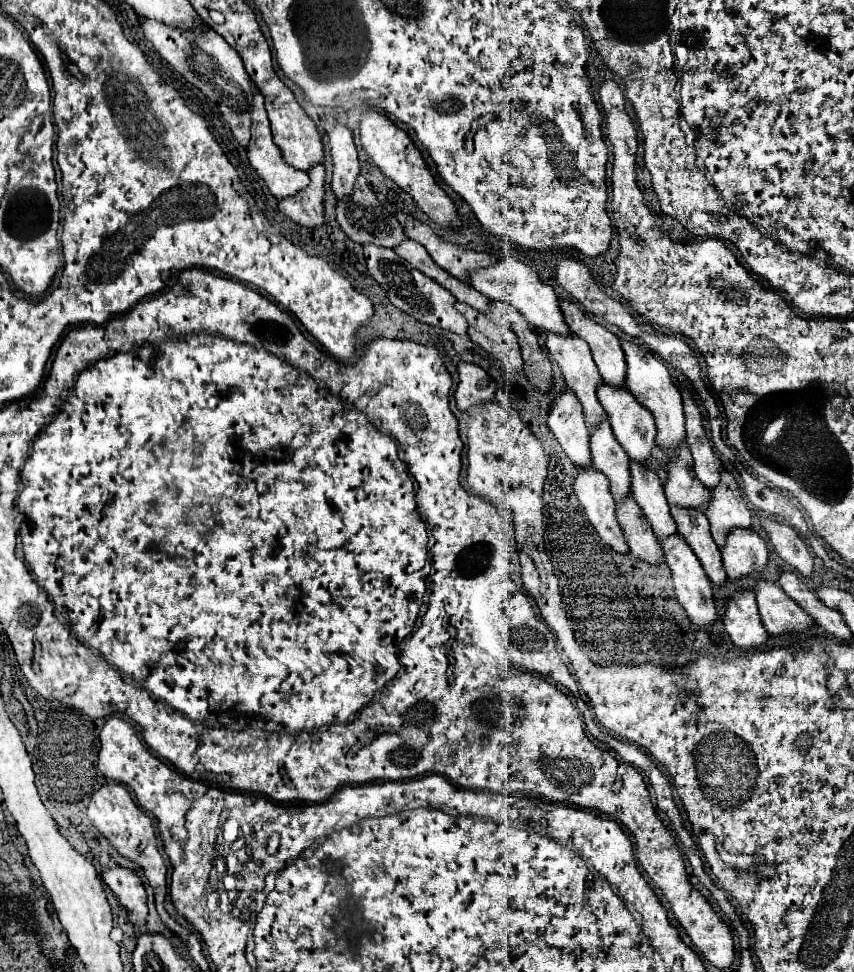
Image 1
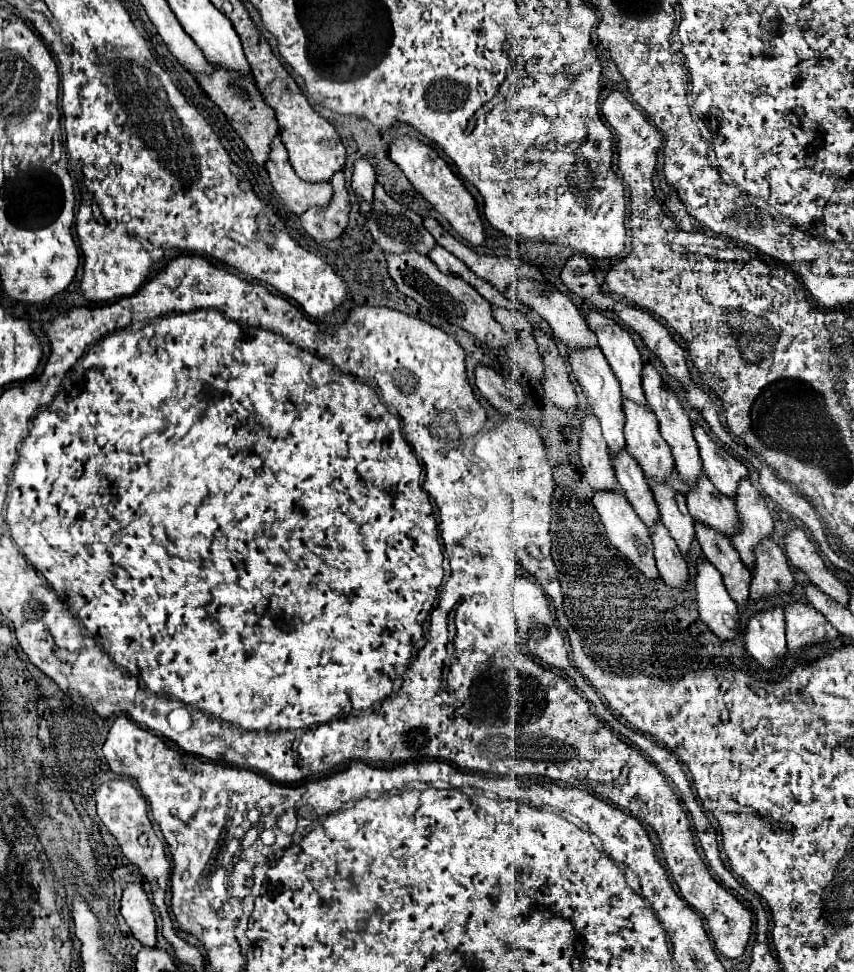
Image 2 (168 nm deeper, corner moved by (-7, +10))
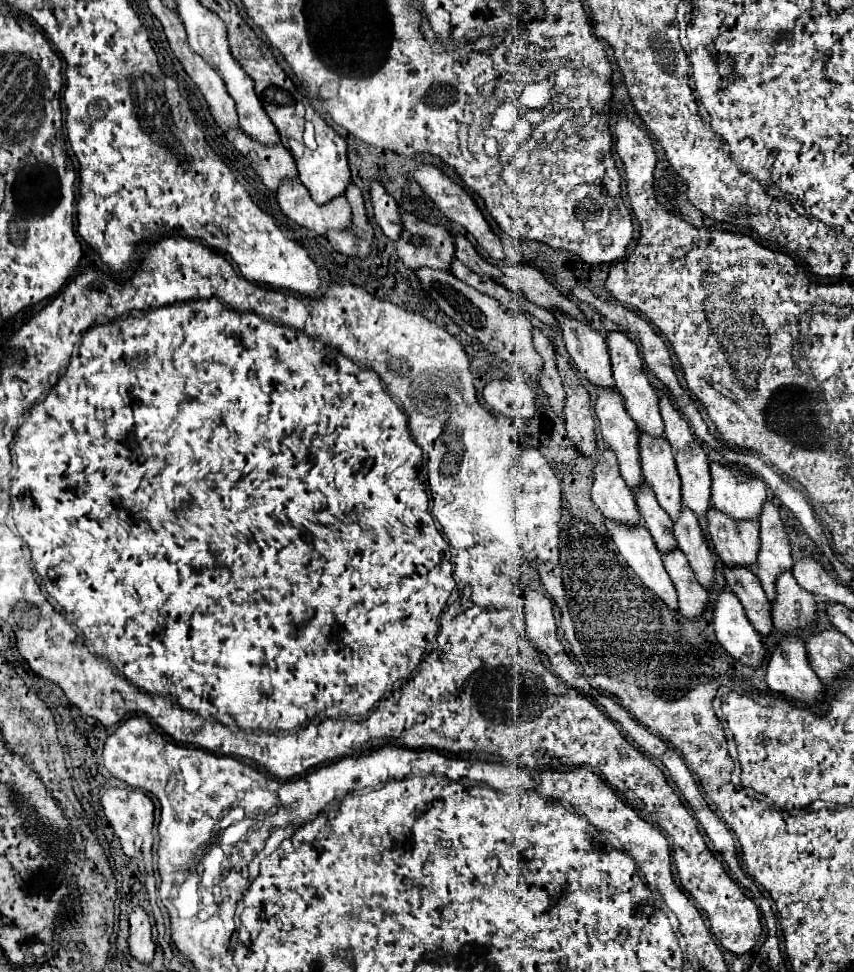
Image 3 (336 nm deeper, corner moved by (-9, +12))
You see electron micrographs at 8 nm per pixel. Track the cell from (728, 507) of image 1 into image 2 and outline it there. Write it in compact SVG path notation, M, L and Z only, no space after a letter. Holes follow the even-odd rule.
M749 480L739 482L735 504L743 522L743 530L731 536L731 542L743 564L751 570L751 564L755 564L755 544L759 544L759 538L771 538L775 524L763 494Z

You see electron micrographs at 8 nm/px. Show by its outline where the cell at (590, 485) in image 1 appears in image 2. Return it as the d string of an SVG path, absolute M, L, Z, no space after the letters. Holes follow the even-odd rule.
M595 492L593 496L593 506L601 516L601 522L605 526L605 534L609 538L609 542L625 556L629 558L649 580L659 580L659 572L655 566L655 558L653 558L653 544L651 544L651 534L649 528L639 520L639 516L635 516L635 510L631 508L631 504L627 502L623 492Z

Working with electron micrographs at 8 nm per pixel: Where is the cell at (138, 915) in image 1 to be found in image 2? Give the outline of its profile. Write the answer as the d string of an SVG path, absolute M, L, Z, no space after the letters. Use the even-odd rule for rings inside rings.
M129 884L121 898L121 914L129 924L133 936L145 948L155 946L155 916L153 904L139 884Z

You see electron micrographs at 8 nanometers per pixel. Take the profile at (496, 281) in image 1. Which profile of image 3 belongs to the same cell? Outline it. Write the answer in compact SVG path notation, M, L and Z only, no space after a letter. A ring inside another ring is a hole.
M551 310L565 338L567 352L577 370L597 386L613 386L605 338L589 324L569 318L561 310Z

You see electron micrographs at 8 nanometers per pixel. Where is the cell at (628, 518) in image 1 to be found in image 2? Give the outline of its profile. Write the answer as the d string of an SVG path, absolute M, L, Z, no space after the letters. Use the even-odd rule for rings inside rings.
M661 522L653 528L651 538L653 538L655 560L657 560L661 578L667 580L667 584L671 584L671 588L685 588L687 580L689 580L687 562L681 556L675 540L669 536L667 528Z

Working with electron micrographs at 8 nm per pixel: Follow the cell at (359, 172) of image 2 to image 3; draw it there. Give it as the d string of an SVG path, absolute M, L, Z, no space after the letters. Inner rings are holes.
M379 180L369 182L371 188L371 200L373 200L373 216L383 234L391 240L397 240L401 228L399 228L399 206L393 196L385 192Z

